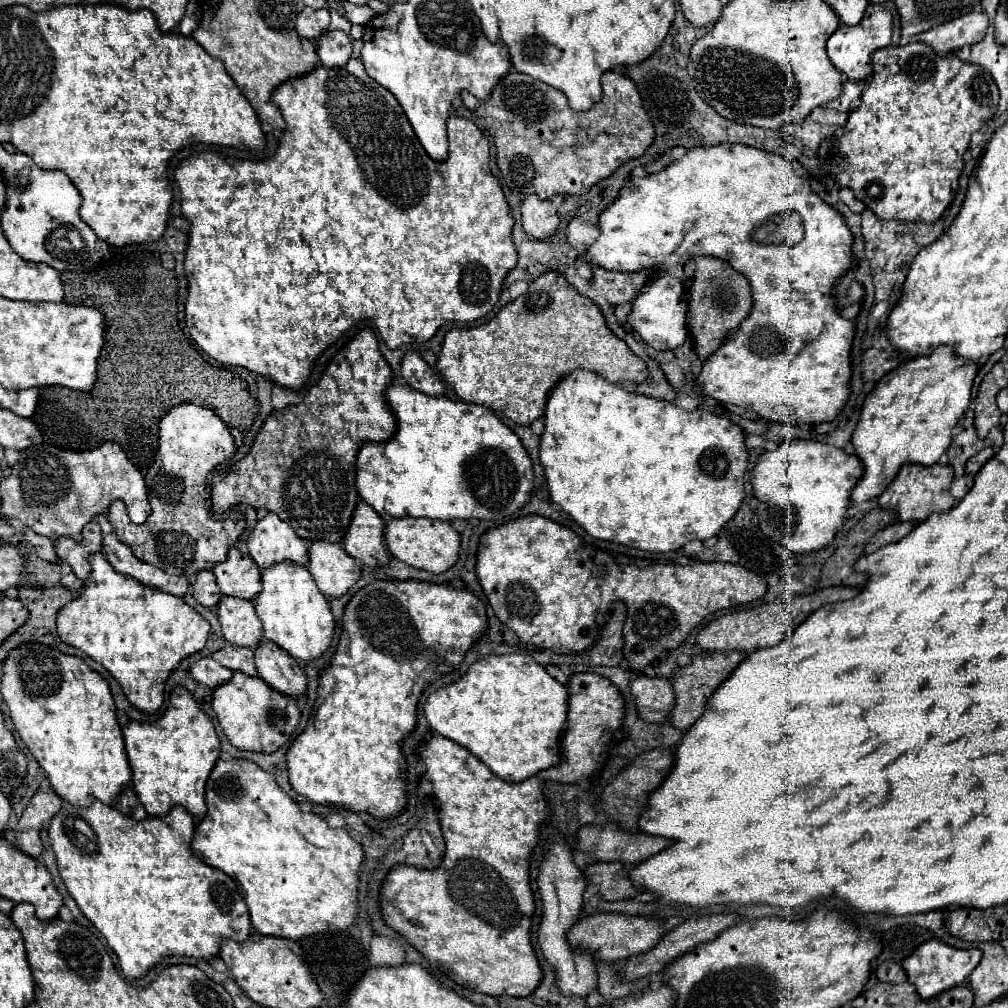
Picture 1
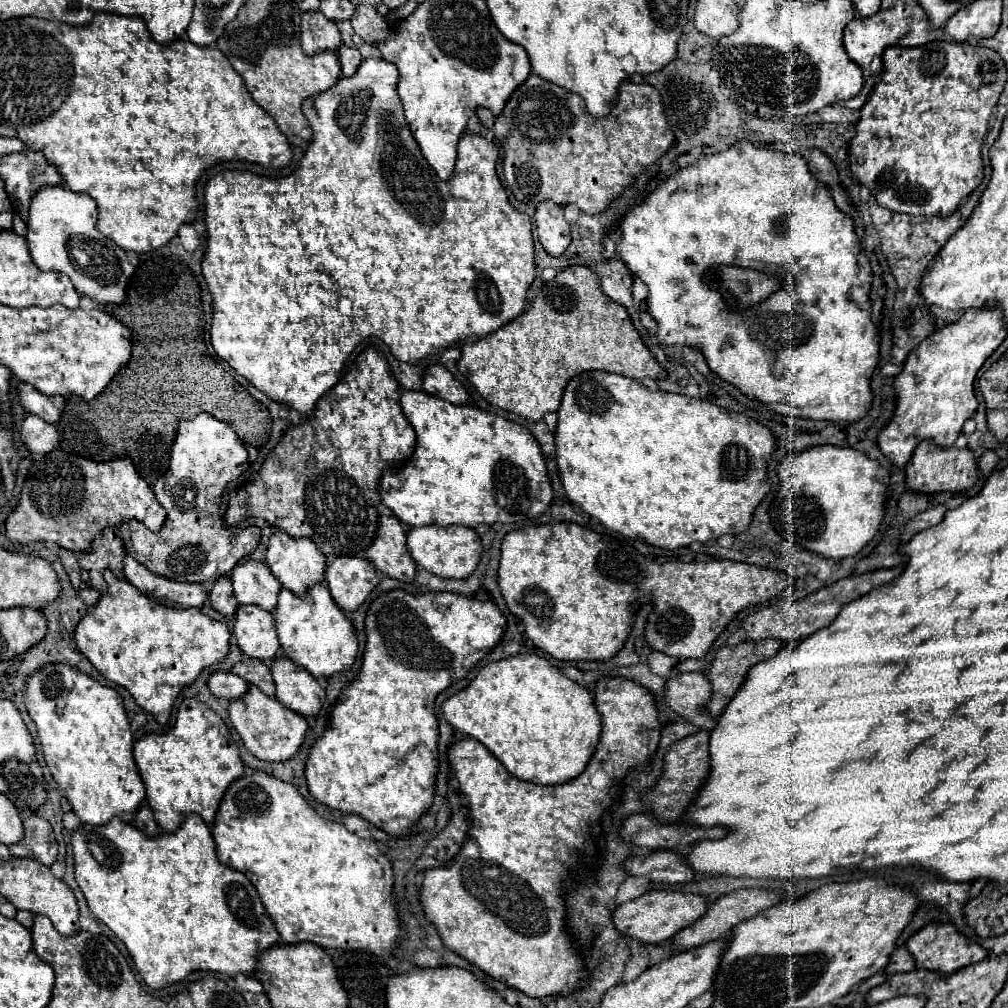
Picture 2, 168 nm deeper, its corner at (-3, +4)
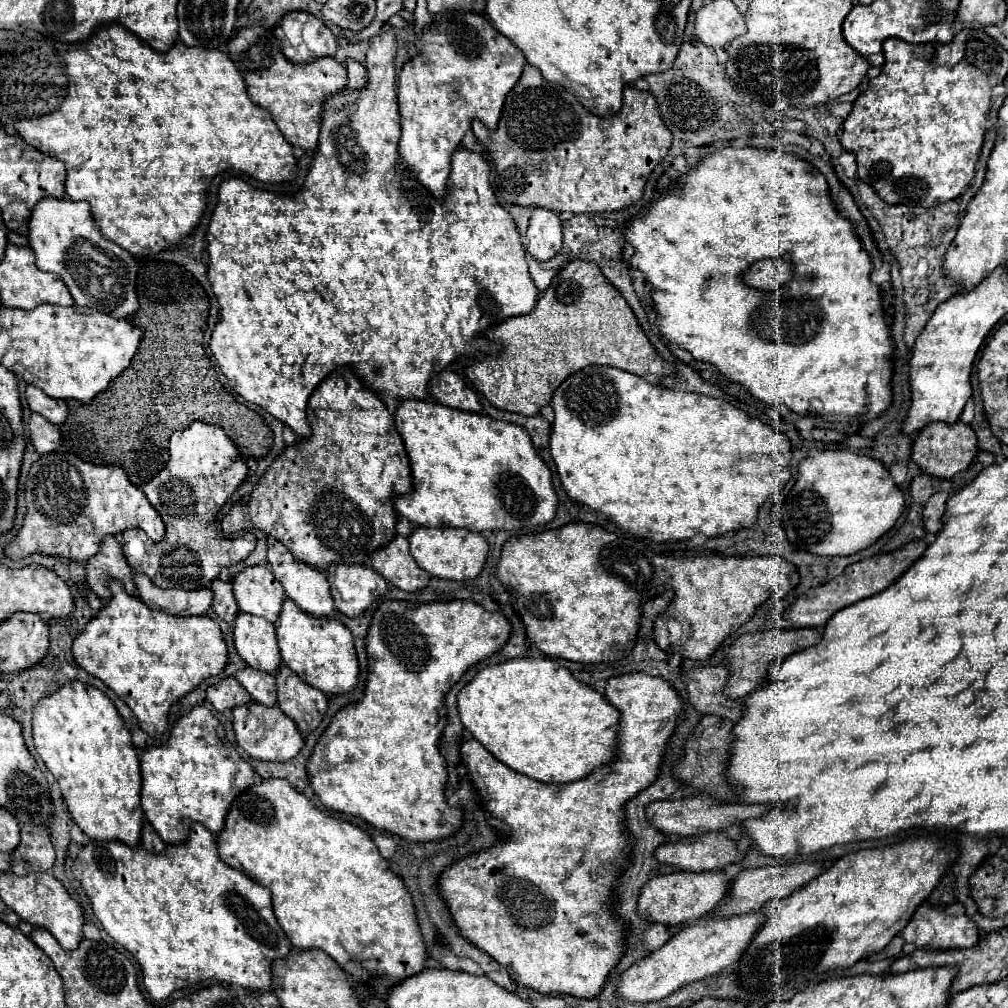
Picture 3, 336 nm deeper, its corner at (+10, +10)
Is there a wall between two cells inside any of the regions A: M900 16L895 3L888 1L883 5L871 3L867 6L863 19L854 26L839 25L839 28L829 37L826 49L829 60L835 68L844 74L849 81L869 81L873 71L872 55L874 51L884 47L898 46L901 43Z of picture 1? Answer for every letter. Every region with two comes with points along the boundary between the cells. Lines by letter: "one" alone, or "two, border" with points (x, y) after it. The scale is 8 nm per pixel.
A: one

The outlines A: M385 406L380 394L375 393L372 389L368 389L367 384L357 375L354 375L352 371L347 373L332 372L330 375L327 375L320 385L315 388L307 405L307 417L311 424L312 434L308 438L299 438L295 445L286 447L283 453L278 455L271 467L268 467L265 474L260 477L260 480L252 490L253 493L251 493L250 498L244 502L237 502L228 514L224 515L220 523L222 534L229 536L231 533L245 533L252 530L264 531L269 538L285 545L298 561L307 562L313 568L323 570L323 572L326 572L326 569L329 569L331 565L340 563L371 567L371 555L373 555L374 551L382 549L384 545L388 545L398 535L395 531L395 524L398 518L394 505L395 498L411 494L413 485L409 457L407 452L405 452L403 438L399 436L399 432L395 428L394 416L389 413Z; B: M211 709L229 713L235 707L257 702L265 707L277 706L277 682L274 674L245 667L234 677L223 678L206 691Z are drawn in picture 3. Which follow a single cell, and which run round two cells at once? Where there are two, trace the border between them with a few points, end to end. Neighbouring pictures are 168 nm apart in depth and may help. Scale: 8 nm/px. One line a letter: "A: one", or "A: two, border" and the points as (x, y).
A: one
B: two, border (233, 678), (250, 694), (254, 701)

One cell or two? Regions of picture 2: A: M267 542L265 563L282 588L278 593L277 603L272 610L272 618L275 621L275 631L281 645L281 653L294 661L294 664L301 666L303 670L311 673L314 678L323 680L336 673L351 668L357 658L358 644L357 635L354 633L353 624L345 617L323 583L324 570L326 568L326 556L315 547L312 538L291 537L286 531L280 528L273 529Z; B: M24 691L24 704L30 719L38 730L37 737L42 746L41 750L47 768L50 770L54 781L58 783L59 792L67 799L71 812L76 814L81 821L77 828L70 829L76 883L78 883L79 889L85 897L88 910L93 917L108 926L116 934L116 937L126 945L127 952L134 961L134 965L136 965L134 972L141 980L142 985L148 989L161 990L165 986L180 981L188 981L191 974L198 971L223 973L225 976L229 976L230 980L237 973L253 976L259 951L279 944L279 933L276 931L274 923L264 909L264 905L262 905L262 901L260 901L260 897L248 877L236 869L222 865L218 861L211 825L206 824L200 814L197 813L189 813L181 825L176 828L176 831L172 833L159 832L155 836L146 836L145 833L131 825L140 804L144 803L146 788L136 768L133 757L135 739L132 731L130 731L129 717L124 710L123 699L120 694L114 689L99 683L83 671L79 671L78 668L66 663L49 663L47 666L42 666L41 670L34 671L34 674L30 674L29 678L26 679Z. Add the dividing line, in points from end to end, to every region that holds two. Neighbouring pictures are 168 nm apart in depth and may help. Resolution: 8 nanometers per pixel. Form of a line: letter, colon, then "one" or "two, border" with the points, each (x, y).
A: two, border (322, 582), (313, 582), (304, 594), (296, 594), (289, 588), (282, 588)
B: two, border (81, 822), (101, 824), (113, 816), (118, 816), (124, 821), (130, 822)

